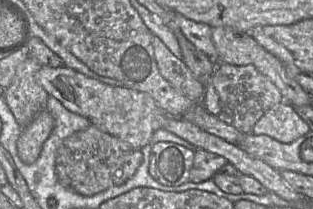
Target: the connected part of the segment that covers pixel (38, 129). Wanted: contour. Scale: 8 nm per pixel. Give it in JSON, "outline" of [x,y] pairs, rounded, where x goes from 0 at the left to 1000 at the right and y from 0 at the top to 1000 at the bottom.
{"outline":[[[134,526],[83,608],[54,675],[64,761],[80,785],[105,785],[125,756],[141,679],[173,612],[173,565],[163,541]]]}

